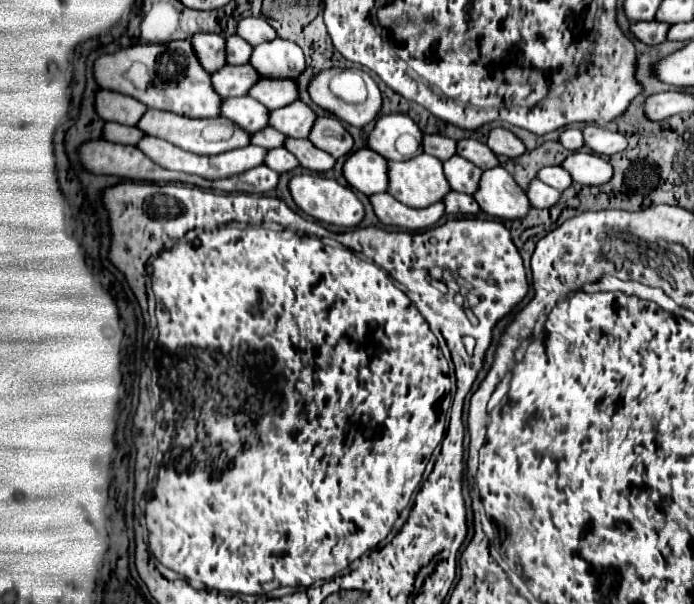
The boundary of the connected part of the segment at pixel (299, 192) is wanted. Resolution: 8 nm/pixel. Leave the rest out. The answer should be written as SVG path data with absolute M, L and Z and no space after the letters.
M297 175L291 179L289 189L297 207L317 221L337 227L357 227L365 217L363 203L357 199L357 195L349 187L339 185L335 179L327 179L321 175Z

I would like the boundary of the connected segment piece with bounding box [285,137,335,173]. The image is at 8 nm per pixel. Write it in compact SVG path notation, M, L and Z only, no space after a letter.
M289 137L285 143L285 149L289 149L305 169L311 169L315 173L331 171L335 165L335 159L329 153L325 153L323 149L315 147L309 139L291 139Z

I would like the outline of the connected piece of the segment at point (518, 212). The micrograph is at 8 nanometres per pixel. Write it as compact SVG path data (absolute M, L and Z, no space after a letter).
M503 167L487 169L481 177L479 191L473 197L485 213L505 221L523 219L531 209L525 191Z

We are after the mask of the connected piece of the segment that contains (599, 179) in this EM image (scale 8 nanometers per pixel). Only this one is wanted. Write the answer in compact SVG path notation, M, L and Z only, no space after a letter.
M577 151L569 155L563 161L563 167L571 173L573 181L581 185L603 185L613 177L611 163L589 151Z

